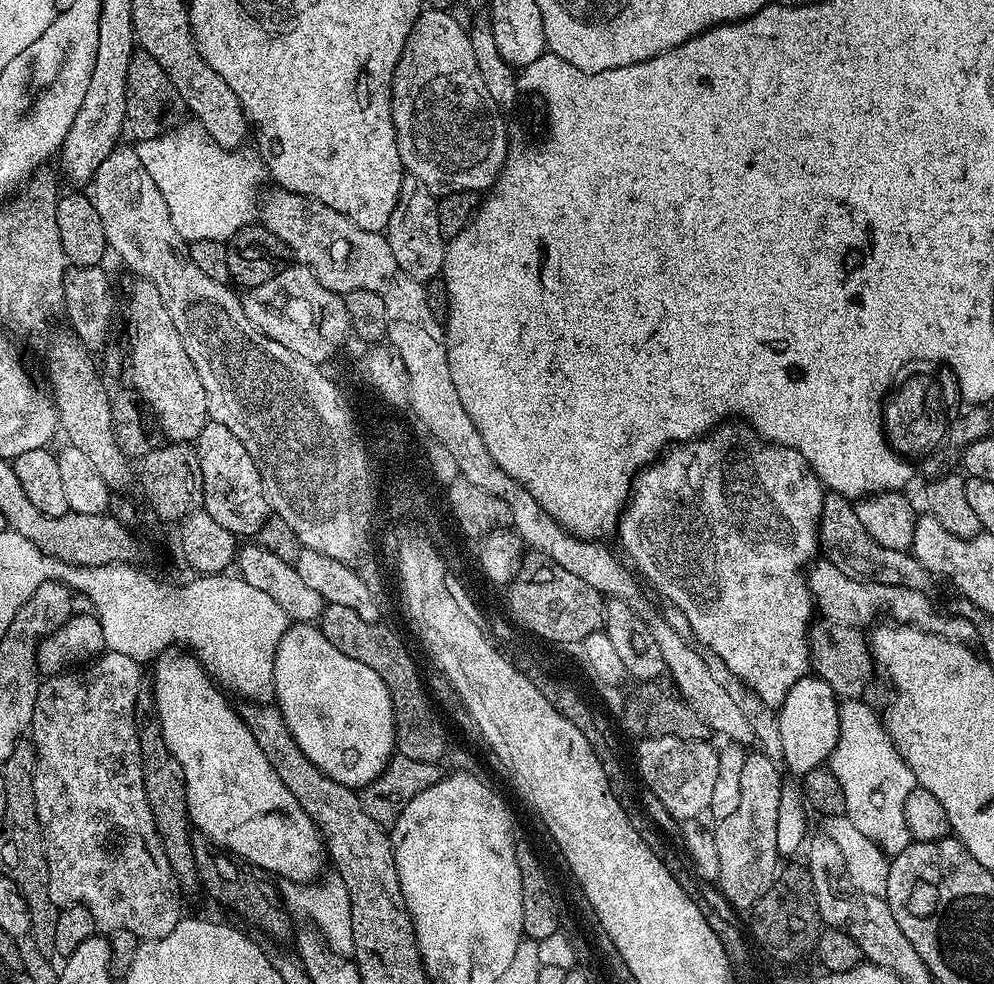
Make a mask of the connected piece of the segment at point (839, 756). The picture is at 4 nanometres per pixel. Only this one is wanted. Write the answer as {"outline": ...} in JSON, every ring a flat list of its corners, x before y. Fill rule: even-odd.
{"outline":[[848,698,840,707,840,733,836,749,832,752,830,767,834,778,842,782,842,791,846,794,846,815,870,842,874,842,889,857,897,856,906,850,913,838,906,820,907,802,918,785,910,766,904,761,900,749,894,746,890,734,884,729,883,719,868,704,859,704,859,699]]}

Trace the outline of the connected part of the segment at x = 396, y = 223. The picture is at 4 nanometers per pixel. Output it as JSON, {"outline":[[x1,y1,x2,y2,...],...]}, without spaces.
{"outline":[[405,175,402,190,398,194,398,202,394,206,394,214,390,214,390,222,386,235,390,242,390,250,394,250,394,259,398,266,410,274,410,278,419,284,427,285,437,279,444,271,444,250,446,241,442,230,438,230,437,197,418,178]]}

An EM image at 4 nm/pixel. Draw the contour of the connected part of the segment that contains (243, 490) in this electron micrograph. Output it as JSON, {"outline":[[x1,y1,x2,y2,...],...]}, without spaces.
{"outline":[[209,419,208,425,200,431,194,447,202,466,203,511,208,512,214,522,226,526,226,530,236,537,255,537,267,522,270,509,260,471,250,450,246,450,246,446,242,446,242,442,238,442,238,438,234,438,234,434,222,426,222,422,213,419]]}

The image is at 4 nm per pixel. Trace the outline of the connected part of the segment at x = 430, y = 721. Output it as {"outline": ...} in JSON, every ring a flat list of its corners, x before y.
{"outline":[[328,604,318,621,321,634,334,642,334,646,338,646,342,654,354,658,354,662,362,662,362,666,370,666,370,670,374,670,374,674,378,674,378,678,386,682,386,690,392,703,392,716,396,720,395,751,406,758,414,758,414,762,440,764,445,759,441,753,444,738,432,713,428,712,420,684,417,684,416,678,421,669,412,661,412,656,408,653,407,646,400,641,399,634,383,628,382,625,380,622,366,622,364,618,354,614,350,606,337,604]]}

